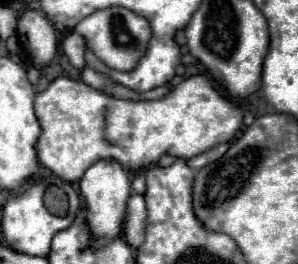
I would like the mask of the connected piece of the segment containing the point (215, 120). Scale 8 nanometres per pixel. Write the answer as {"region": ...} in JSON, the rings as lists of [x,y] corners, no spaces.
{"region":[[[198,74],[190,76],[182,84],[178,84],[168,96],[160,100],[118,100],[112,96],[106,96],[92,86],[84,84],[82,80],[72,78],[56,78],[50,82],[50,86],[36,94],[34,100],[34,112],[40,124],[40,136],[36,142],[36,156],[42,166],[50,168],[56,176],[68,182],[78,182],[80,176],[94,164],[98,158],[112,158],[118,160],[128,170],[140,170],[148,168],[150,164],[156,164],[160,156],[170,154],[176,158],[194,158],[206,150],[210,150],[216,144],[230,142],[234,134],[242,126],[244,108],[240,108],[232,98],[224,96],[210,78]]]}

